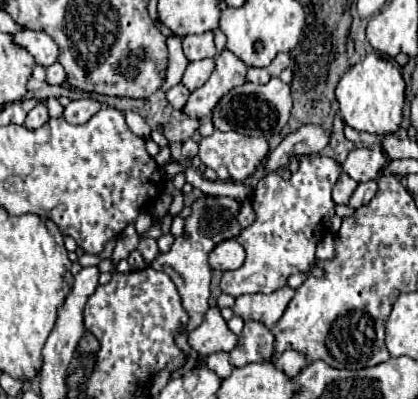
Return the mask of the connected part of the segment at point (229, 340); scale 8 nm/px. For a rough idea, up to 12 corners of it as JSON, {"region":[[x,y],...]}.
{"region":[[208,309],[204,323],[188,335],[196,353],[232,351],[238,337],[220,309]]}

